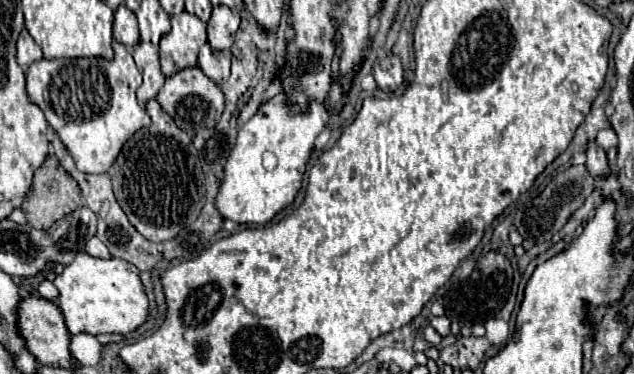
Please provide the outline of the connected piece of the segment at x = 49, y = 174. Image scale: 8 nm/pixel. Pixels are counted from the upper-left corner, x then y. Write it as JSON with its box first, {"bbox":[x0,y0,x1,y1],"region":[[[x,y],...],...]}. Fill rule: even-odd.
{"bbox":[22,155,80,229],"region":[[[48,155],[44,165],[36,169],[34,181],[32,181],[32,191],[22,203],[22,211],[26,213],[26,219],[32,227],[36,229],[50,229],[58,219],[64,215],[72,213],[80,201],[80,187],[78,183],[66,173],[66,169],[60,165],[56,155]]]}

